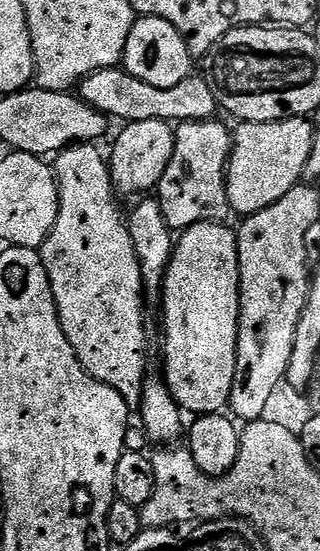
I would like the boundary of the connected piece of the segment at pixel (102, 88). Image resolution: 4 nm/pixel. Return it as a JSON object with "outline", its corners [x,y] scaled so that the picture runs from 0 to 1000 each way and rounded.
{"outline":[[[381,122],[331,123],[272,138],[256,152],[244,154],[241,172],[250,181],[291,192],[325,211],[363,211],[397,225],[469,218],[653,220],[678,211],[678,183],[669,167],[659,165],[659,147],[638,140],[631,145],[619,134],[584,138],[578,149],[553,149],[553,156],[506,160],[466,156],[466,149],[441,149],[441,142],[416,142],[416,134],[403,134]]]}

